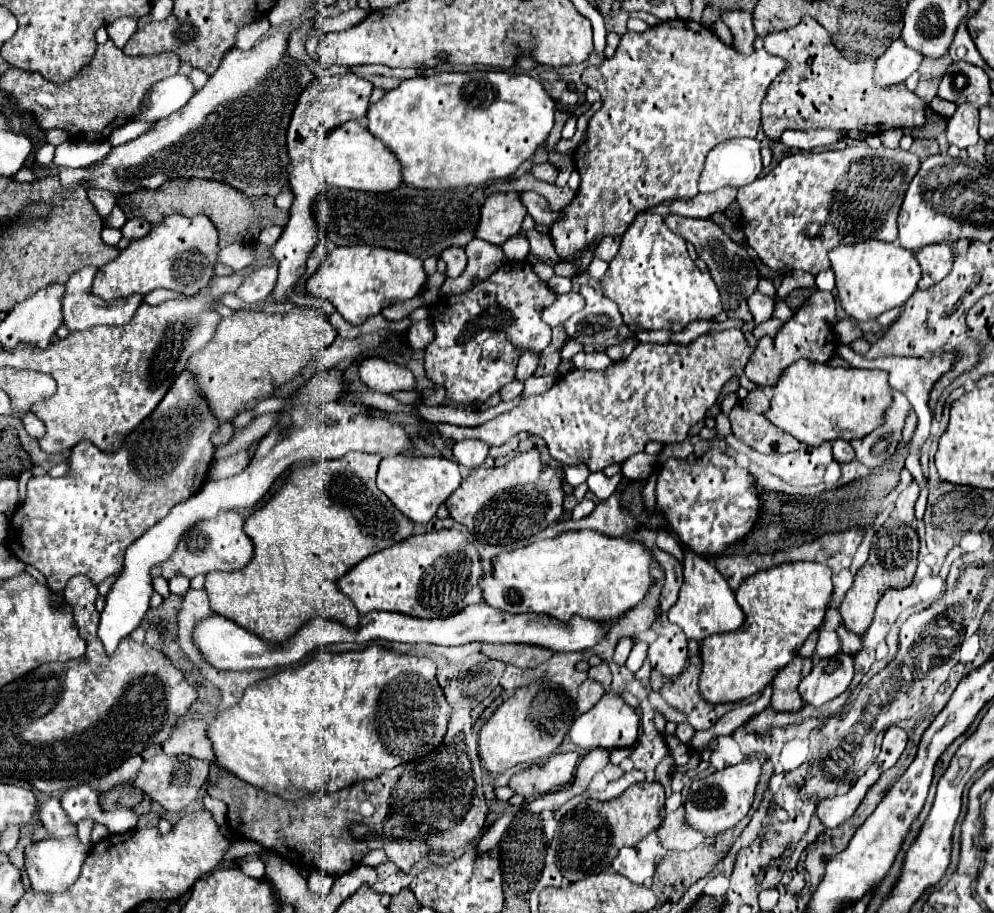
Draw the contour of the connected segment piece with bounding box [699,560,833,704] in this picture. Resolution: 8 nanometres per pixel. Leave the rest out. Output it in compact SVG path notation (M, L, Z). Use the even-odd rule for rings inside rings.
M783 562L769 570L755 572L755 576L747 576L741 586L735 590L737 602L745 612L745 624L729 634L715 634L701 642L701 678L699 678L699 690L703 692L703 698L711 700L713 704L725 704L725 702L739 702L753 694L763 692L767 684L775 678L775 674L785 668L793 656L799 652L807 636L817 630L825 618L825 610L831 602L833 594L833 582L831 582L831 568L819 562Z

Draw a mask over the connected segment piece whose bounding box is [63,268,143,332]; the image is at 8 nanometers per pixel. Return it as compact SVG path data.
M83 268L77 274L73 274L69 278L69 282L65 284L63 322L69 328L69 332L83 332L83 330L91 330L91 328L101 326L101 324L107 324L107 326L123 326L123 324L129 324L131 318L133 318L133 314L135 314L135 310L143 302L143 296L131 296L131 300L125 302L125 308L113 308L105 300L101 300L97 296L91 296L91 280L93 280L93 276L95 276L95 268Z

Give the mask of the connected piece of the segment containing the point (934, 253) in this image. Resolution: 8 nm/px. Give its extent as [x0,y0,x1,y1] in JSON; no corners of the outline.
[915,244,953,290]

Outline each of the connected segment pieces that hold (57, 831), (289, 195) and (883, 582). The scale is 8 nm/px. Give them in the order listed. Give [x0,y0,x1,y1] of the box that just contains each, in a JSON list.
[[39,798,77,840],[275,188,293,210],[839,520,919,634]]

